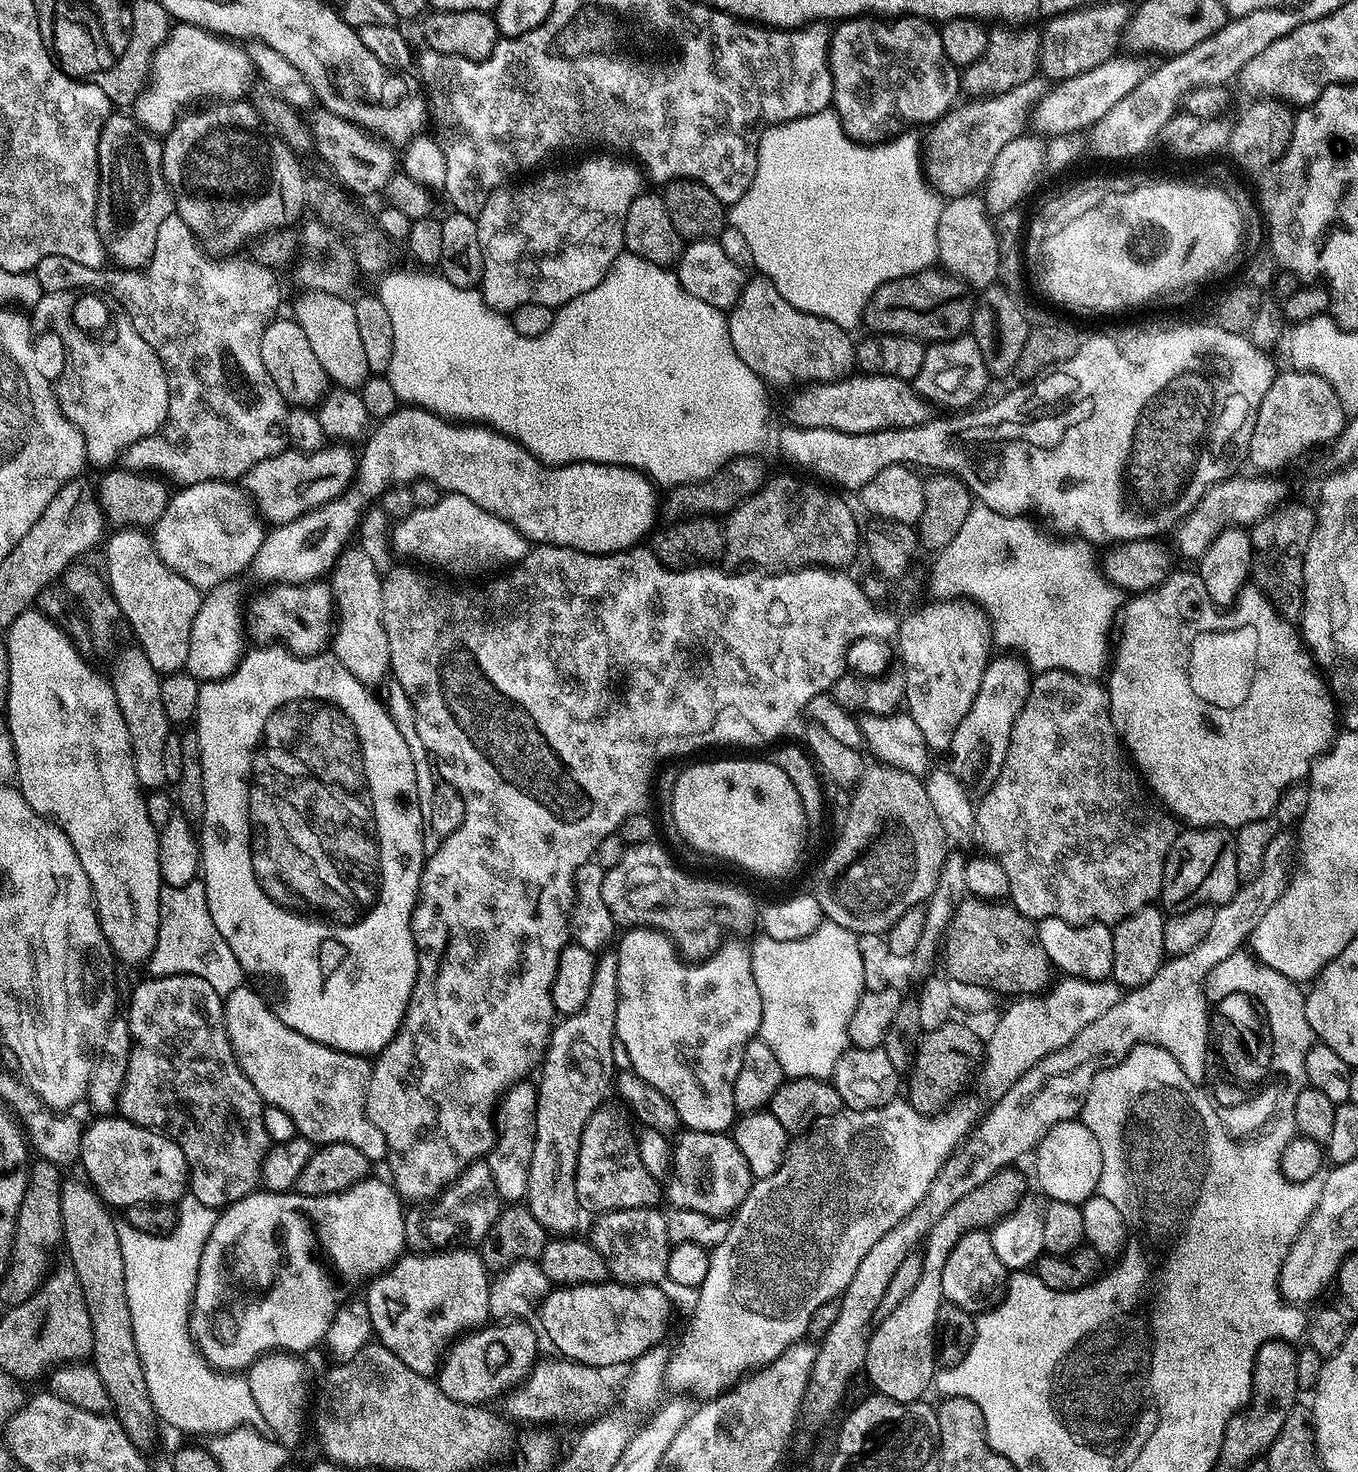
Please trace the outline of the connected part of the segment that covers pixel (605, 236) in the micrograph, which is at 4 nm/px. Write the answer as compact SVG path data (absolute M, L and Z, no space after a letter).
M592 160L589 164L544 172L521 184L512 182L491 192L476 217L484 255L482 295L488 307L501 314L511 314L523 304L541 304L556 310L586 294L586 290L594 290L621 255L626 214L646 181L645 173L632 164L599 164Z

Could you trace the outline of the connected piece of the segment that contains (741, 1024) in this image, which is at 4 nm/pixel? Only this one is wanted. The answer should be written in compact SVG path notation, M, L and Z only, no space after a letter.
M628 928L625 936L619 937L620 948L615 949L618 958L618 1014L616 1015L616 1039L626 1046L626 1054L630 1054L631 1071L637 1072L654 1090L662 1090L666 1098L678 1110L678 1118L685 1129L694 1132L727 1133L737 1119L736 1103L734 1102L734 1082L738 1078L738 1070L742 1070L742 1054L746 1054L746 1046L751 1040L757 1039L762 1022L762 998L758 994L758 986L754 986L754 970L752 969L752 953L740 942L726 942L707 960L685 962L676 945L662 932L653 928Z

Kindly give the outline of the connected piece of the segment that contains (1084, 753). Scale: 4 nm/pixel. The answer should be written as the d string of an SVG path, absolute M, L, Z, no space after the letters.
M1061 668L1038 672L1032 676L1032 685L1028 691L1026 702L1010 730L1010 746L1006 750L1006 762L1002 762L1002 770L994 782L994 786L986 795L979 797L975 805L976 830L978 840L984 843L983 850L989 857L995 857L1009 879L1011 907L1017 908L1023 916L1033 922L1046 918L1062 918L1062 922L1071 924L1106 924L1115 926L1119 920L1125 920L1138 910L1155 905L1160 898L1162 878L1166 858L1170 854L1170 846L1178 835L1177 821L1171 812L1165 810L1154 799L1146 787L1139 771L1134 767L1110 714L1108 690L1103 683L1086 676L1075 676Z

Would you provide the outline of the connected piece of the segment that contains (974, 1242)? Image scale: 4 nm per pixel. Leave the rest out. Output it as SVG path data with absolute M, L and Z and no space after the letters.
M987 1231L966 1233L954 1246L943 1267L942 1294L947 1303L956 1304L962 1310L973 1314L987 1312L1000 1303L1009 1275L1010 1269L992 1249L992 1238Z

